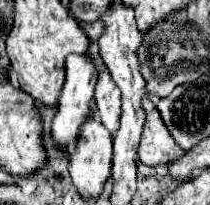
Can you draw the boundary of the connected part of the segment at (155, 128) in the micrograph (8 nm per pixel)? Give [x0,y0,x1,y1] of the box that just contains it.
[137,101,185,167]

